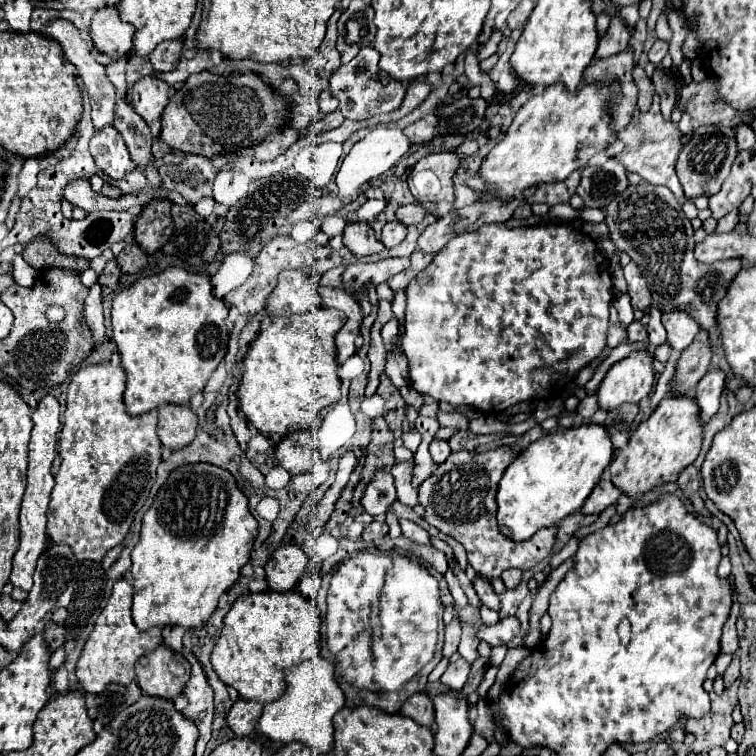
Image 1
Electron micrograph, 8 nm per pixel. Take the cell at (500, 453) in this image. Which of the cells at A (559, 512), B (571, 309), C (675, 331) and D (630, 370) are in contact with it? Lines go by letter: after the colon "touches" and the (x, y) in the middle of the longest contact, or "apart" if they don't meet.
A: touches (496, 512)
B: apart
C: apart
D: apart

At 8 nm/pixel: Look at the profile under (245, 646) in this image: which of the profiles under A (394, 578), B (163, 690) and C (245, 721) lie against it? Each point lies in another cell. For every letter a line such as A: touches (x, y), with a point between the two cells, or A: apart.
A: touches (322, 626)
B: apart
C: touches (252, 700)

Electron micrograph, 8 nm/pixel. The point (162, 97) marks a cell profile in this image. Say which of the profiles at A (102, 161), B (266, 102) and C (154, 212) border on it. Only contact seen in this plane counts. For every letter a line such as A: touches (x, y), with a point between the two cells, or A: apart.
A: apart
B: touches (166, 104)
C: apart

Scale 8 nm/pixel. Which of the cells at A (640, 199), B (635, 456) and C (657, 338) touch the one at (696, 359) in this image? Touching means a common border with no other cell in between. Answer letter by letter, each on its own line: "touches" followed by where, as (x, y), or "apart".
A: touches (710, 346)
B: touches (680, 396)
C: apart

